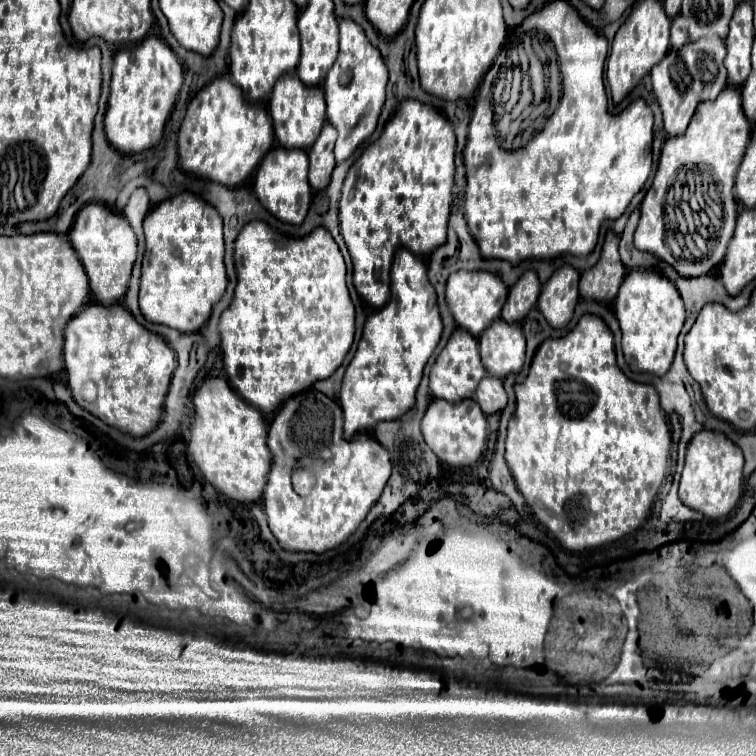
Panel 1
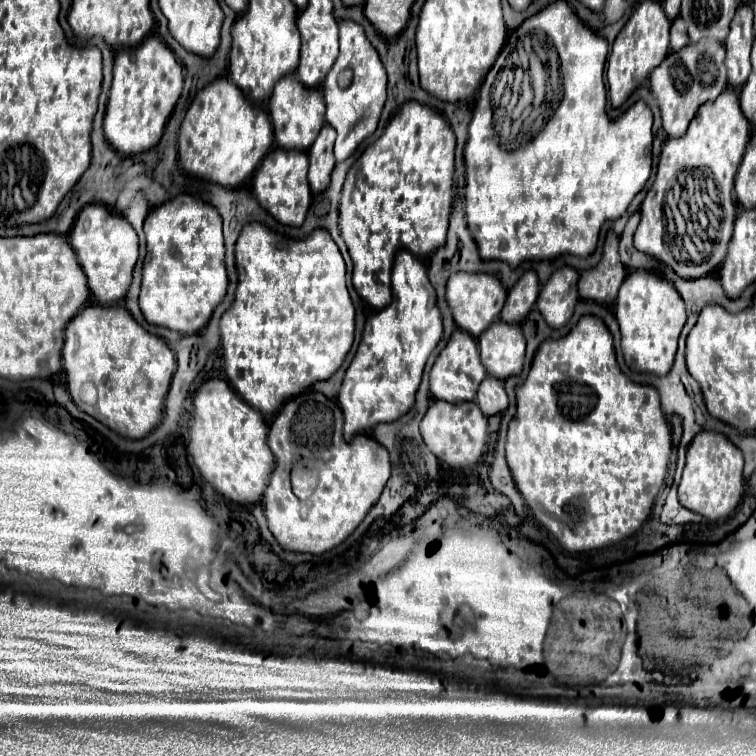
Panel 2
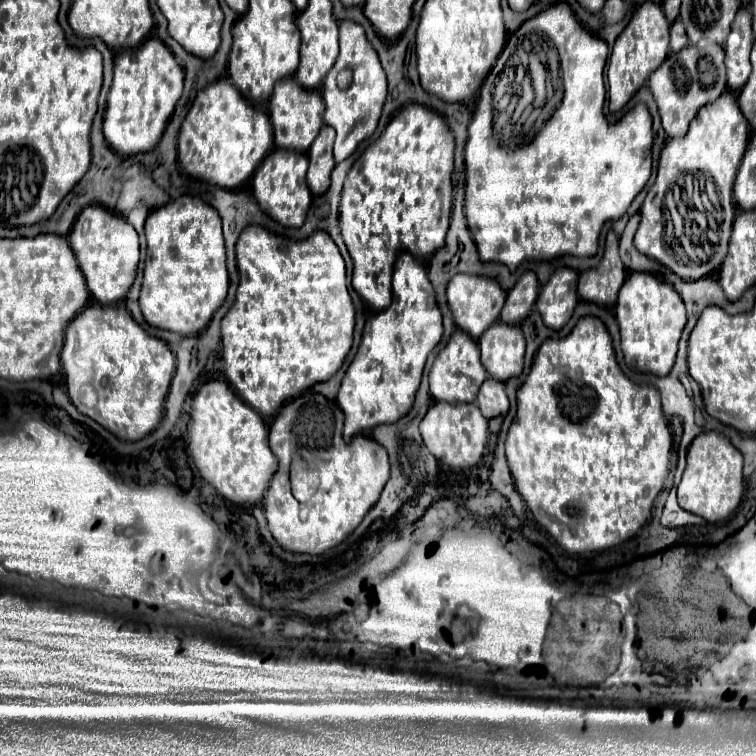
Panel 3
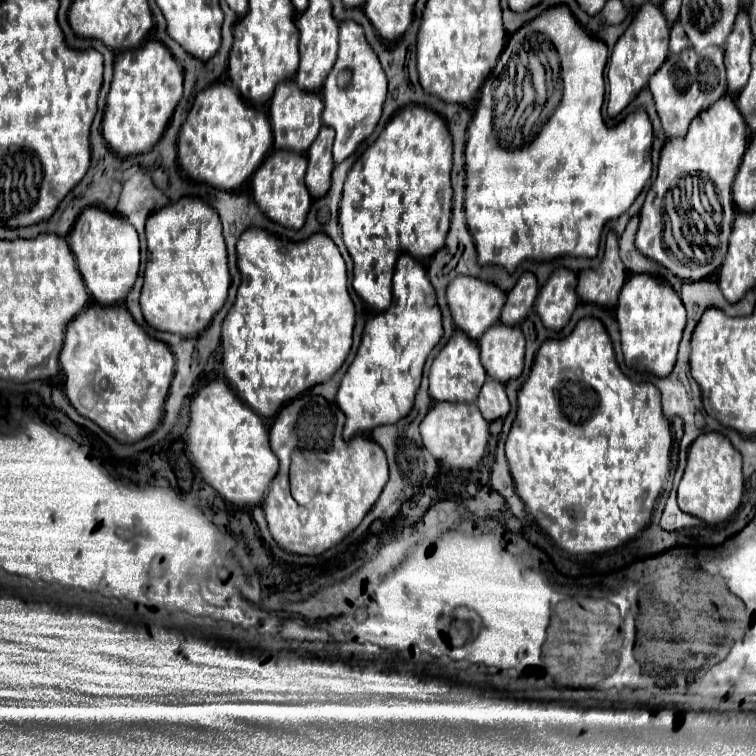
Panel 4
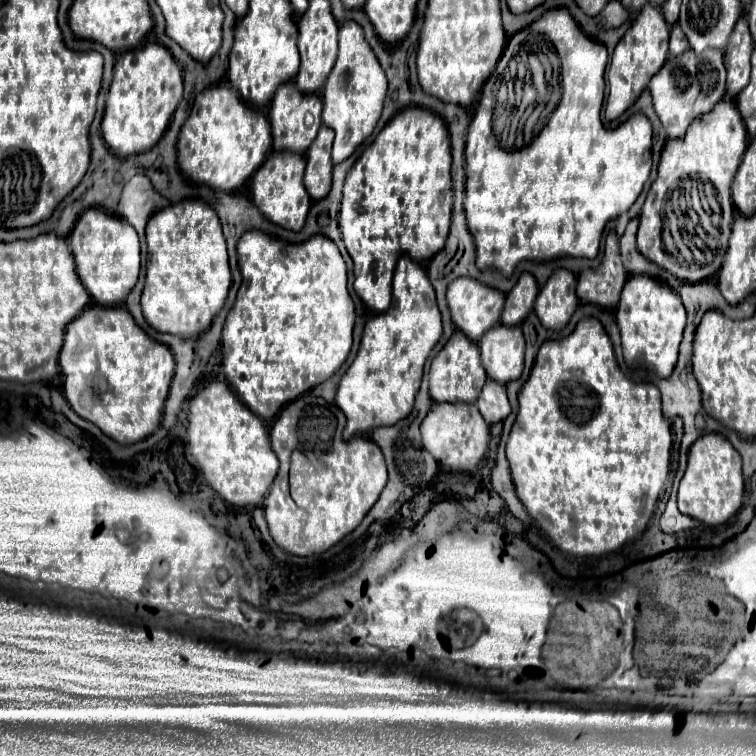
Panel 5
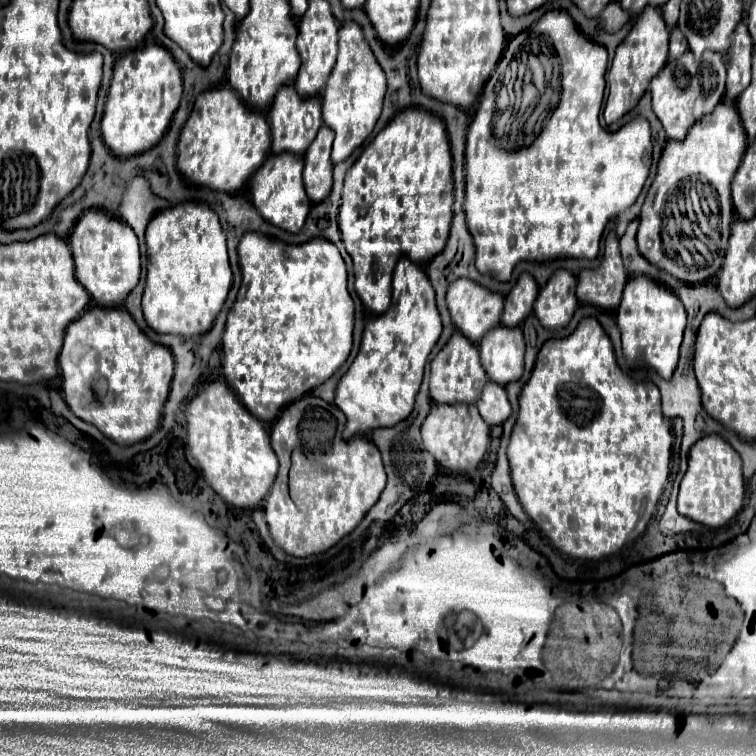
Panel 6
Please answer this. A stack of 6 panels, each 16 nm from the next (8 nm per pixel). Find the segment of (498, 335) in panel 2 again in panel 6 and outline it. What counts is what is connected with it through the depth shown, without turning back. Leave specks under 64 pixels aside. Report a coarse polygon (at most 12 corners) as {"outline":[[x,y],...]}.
{"outline":[[496,326],[480,340],[490,380],[524,372],[522,330]]}

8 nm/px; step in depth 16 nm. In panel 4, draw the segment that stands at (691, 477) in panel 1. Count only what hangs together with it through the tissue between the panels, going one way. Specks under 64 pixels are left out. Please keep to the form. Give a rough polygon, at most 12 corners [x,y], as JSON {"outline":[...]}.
{"outline":[[718,432],[688,450],[678,506],[718,524],[738,510],[742,454]]}

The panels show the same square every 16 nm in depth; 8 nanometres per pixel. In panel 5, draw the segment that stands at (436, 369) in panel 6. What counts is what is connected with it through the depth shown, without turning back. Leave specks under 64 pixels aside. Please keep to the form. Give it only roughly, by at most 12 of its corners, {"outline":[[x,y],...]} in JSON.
{"outline":[[456,330],[430,366],[436,402],[474,402],[488,376]]}

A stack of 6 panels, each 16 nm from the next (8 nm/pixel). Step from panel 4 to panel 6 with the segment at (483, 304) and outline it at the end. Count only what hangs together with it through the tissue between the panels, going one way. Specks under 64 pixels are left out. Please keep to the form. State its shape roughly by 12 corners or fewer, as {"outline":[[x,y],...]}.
{"outline":[[460,278],[446,304],[474,344],[500,324],[504,296]]}

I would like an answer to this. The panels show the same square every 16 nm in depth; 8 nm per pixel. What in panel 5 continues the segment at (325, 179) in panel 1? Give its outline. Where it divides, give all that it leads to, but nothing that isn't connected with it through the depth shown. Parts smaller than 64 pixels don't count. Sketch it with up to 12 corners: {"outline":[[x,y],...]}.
{"outline":[[322,126],[306,152],[304,184],[312,200],[332,184],[334,132]]}

